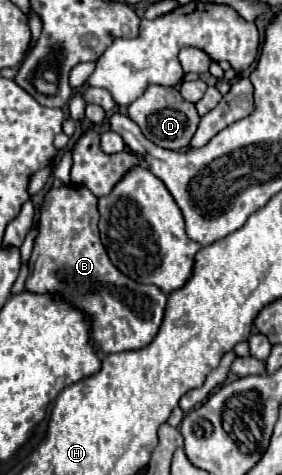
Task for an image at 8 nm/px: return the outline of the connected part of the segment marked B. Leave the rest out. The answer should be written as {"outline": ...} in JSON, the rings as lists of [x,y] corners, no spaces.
{"outline":[[[68,184],[60,188],[50,188],[46,192],[38,214],[38,236],[34,238],[34,250],[28,260],[30,274],[26,280],[26,292],[60,296],[64,302],[72,304],[72,308],[80,310],[90,324],[90,344],[98,354],[138,350],[154,340],[164,316],[168,296],[152,284],[138,284],[122,272],[118,274],[118,268],[110,262],[100,242],[98,218],[98,198],[88,188]]]}

